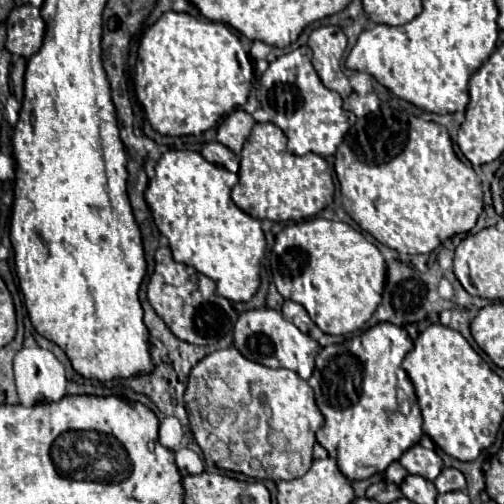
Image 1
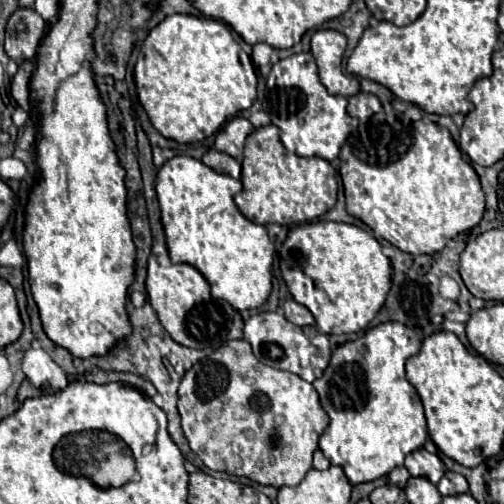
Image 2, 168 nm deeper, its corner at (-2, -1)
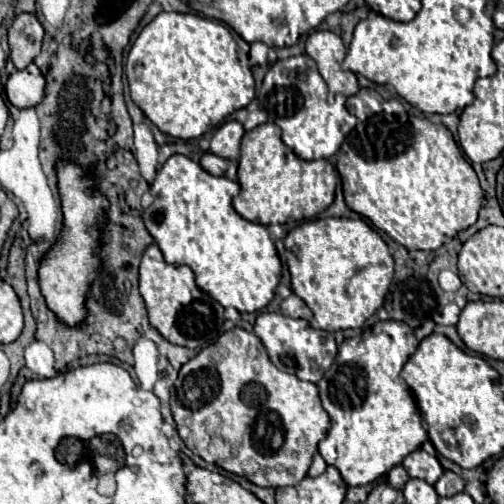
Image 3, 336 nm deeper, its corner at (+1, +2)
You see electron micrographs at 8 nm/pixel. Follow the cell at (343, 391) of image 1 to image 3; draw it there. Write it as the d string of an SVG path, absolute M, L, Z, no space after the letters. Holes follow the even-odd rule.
M396 320L376 322L362 334L358 344L356 338L340 344L334 364L324 380L316 384L322 406L330 416L330 430L318 444L318 452L326 464L338 468L348 486L378 480L428 440L418 404L400 378L400 370L416 346L418 340L408 324Z

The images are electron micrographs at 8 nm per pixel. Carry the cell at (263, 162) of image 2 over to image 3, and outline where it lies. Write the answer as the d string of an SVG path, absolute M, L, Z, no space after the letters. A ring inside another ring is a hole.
M266 122L244 134L238 164L240 194L234 198L234 210L258 224L288 224L314 218L334 200L338 172L328 160L302 160L282 140L280 128Z

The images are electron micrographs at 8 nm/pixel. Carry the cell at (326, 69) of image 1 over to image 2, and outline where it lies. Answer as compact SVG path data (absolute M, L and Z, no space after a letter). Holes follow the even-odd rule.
M319 29L311 37L311 55L317 61L321 83L331 95L351 97L359 93L360 84L357 78L347 75L341 69L345 47L347 37L333 29Z

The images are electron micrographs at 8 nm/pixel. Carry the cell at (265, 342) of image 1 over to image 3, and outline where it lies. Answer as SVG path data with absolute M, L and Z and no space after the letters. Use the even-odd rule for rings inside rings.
M262 312L254 322L254 334L262 340L270 362L282 372L294 374L300 380L318 382L334 362L338 352L332 332L316 330L306 320L294 320L294 318L282 316L280 312ZM324 356L326 356L326 364L324 364Z

